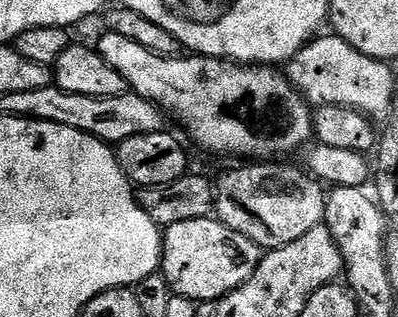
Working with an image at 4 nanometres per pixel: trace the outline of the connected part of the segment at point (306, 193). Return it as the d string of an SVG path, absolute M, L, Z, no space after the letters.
M259 160L256 166L239 166L236 170L227 170L214 183L215 208L214 217L224 222L233 232L249 236L253 244L264 251L276 250L293 240L301 240L305 232L313 232L323 220L323 209L327 203L324 183L312 176L306 169L298 170L295 166L286 166L283 160Z

